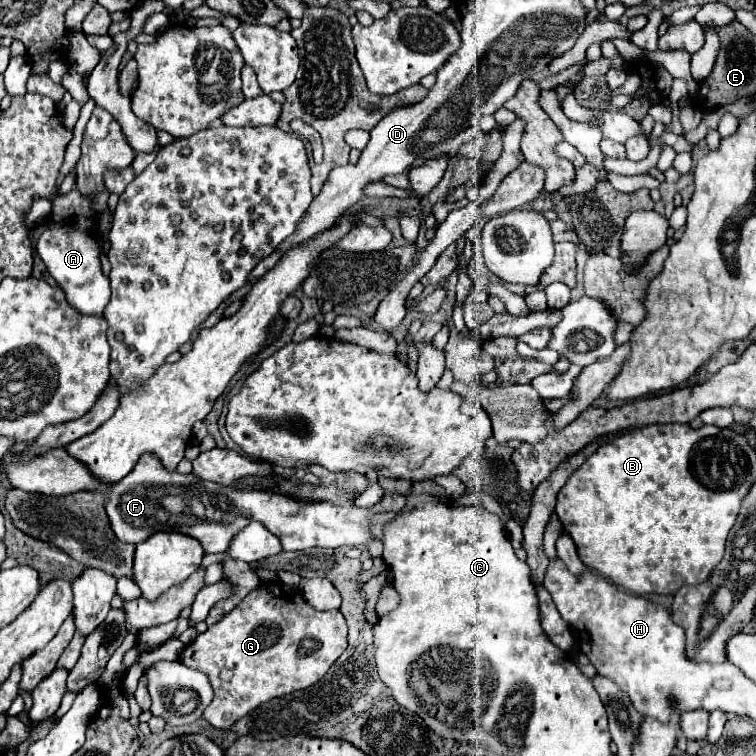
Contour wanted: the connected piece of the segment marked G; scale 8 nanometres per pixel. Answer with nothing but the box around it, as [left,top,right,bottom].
[180,582,348,728]

